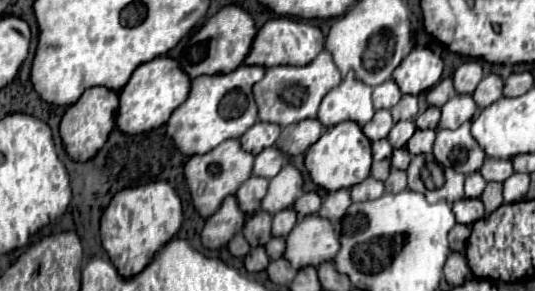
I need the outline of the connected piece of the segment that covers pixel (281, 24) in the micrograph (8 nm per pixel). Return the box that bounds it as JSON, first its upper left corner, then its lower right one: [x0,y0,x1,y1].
[246,18,324,66]

